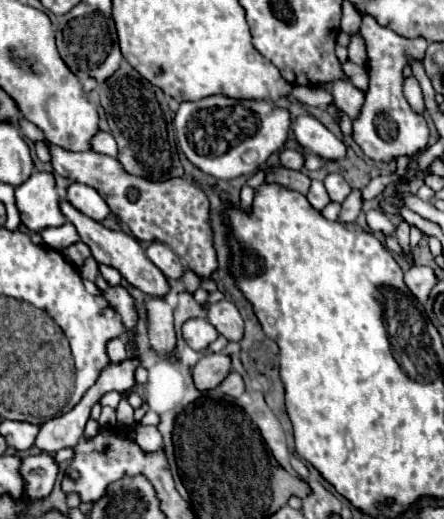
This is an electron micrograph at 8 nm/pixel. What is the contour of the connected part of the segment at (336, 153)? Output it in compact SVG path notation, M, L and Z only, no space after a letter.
M299 115L293 123L293 133L303 149L323 159L339 161L345 157L345 145L311 115Z

